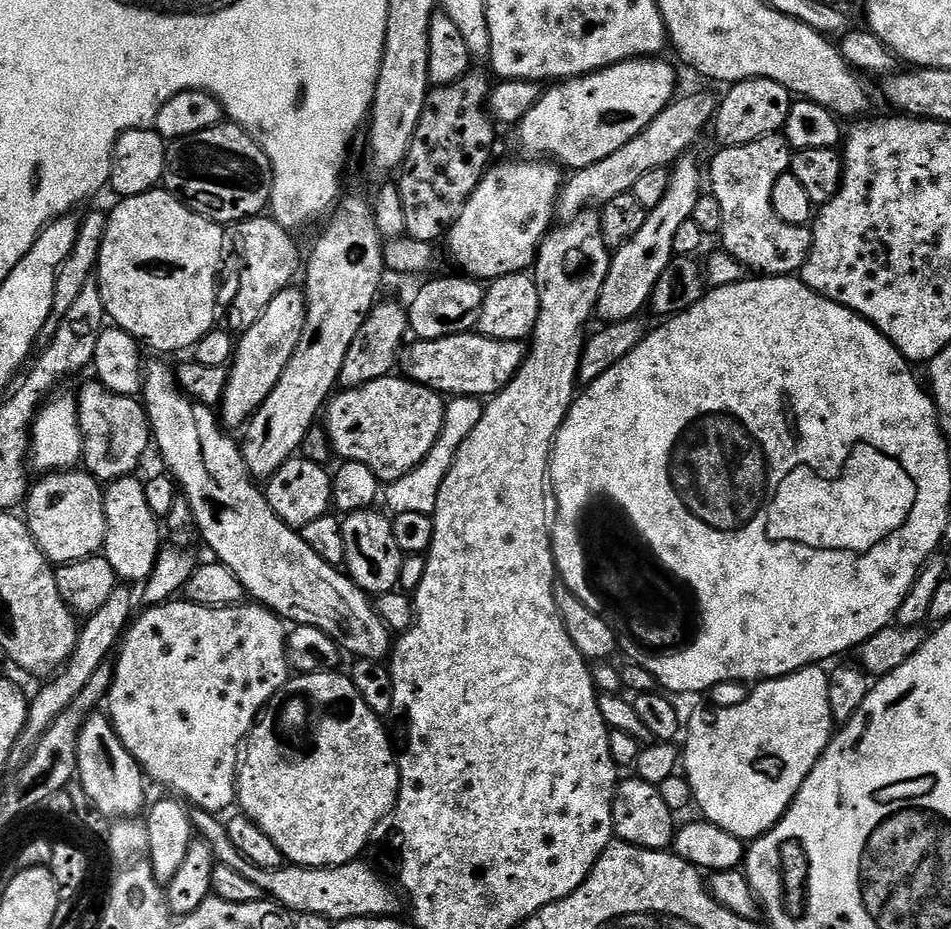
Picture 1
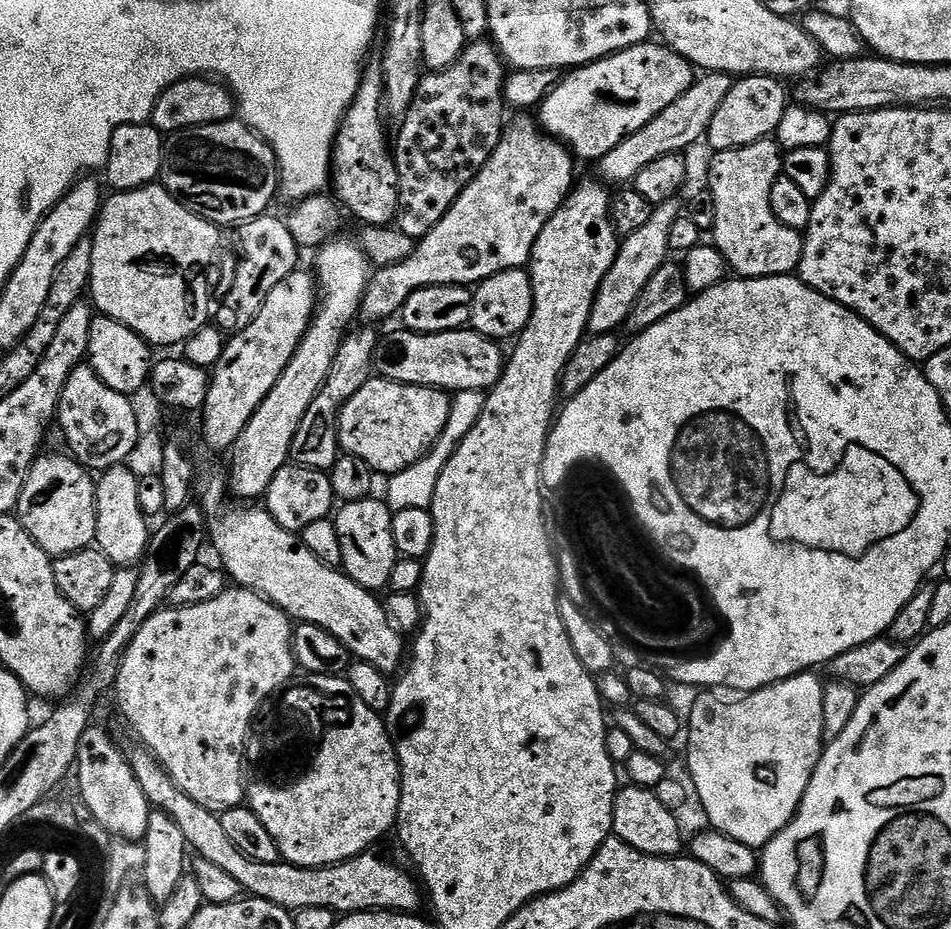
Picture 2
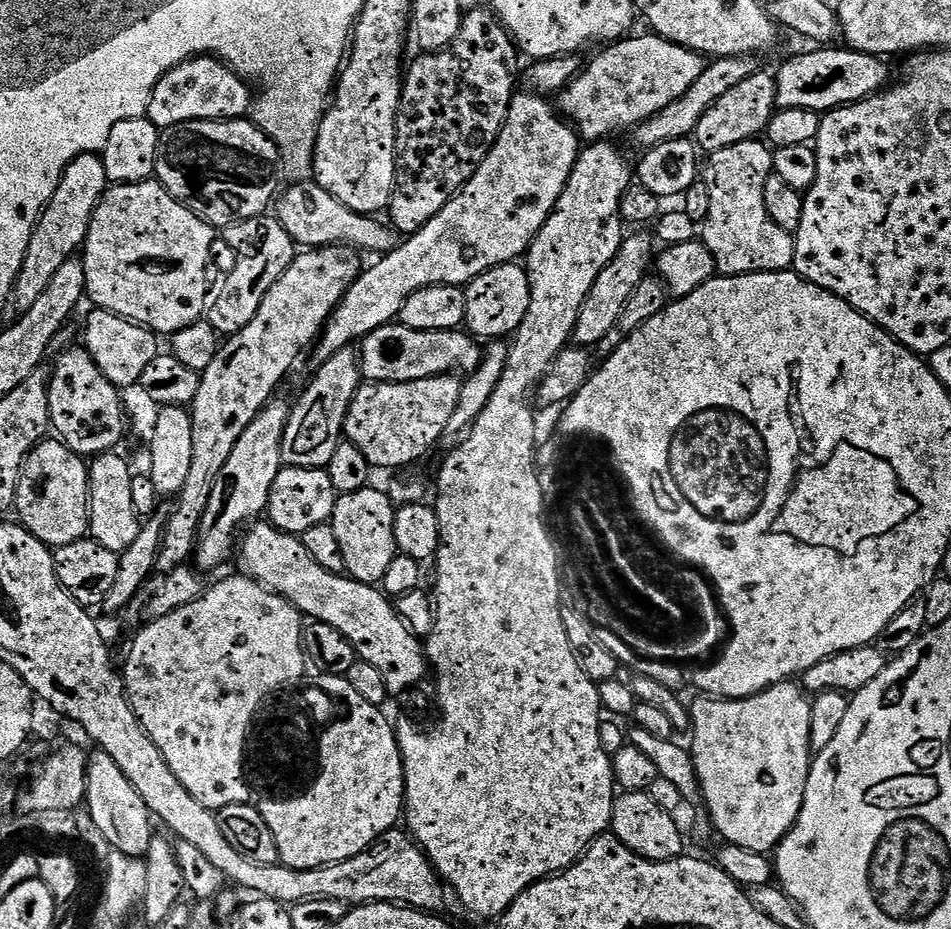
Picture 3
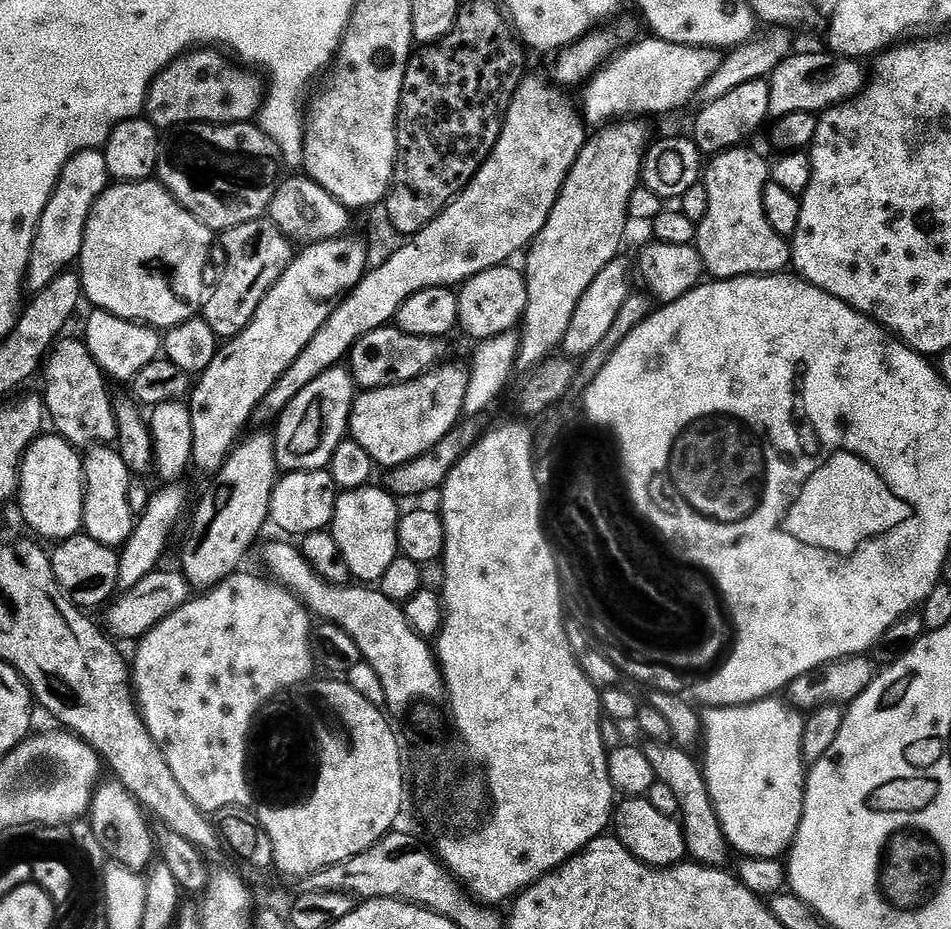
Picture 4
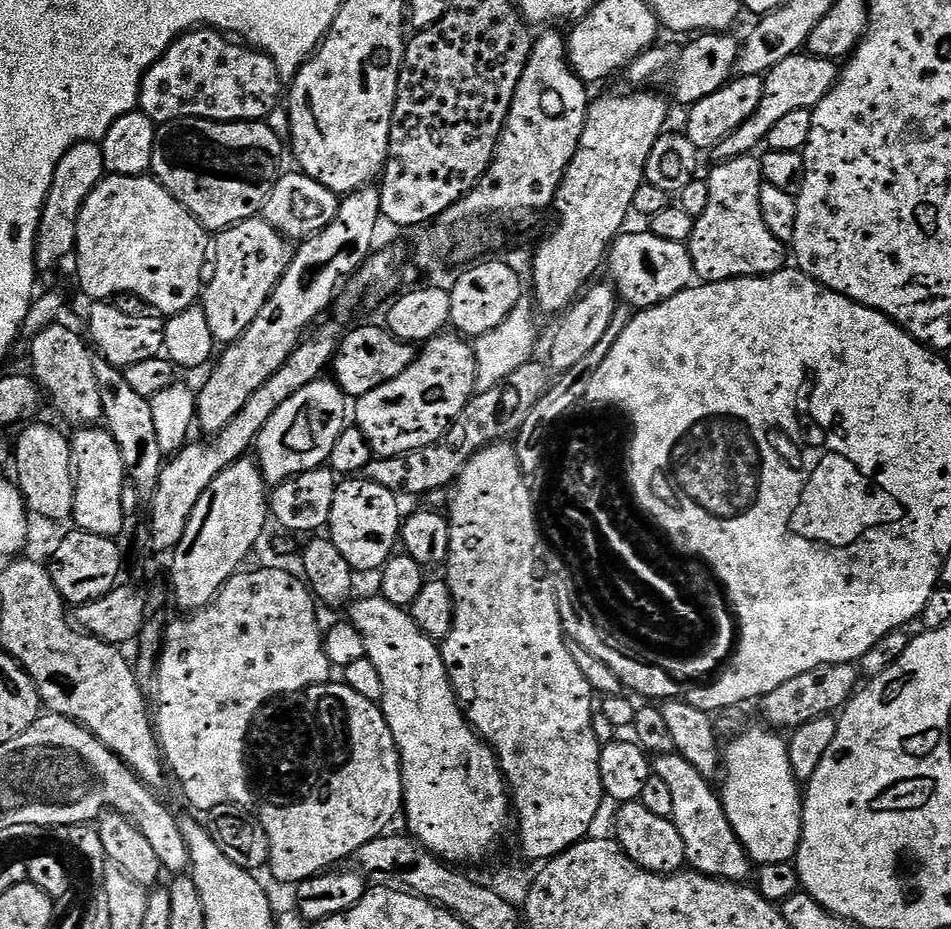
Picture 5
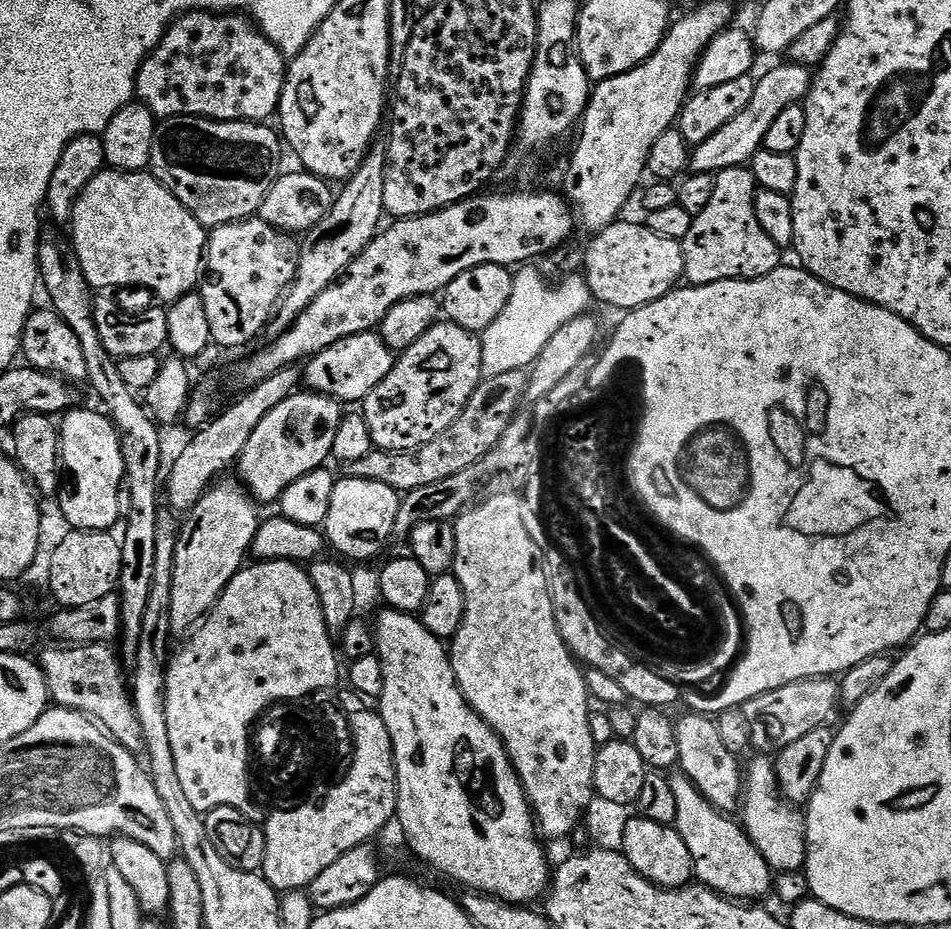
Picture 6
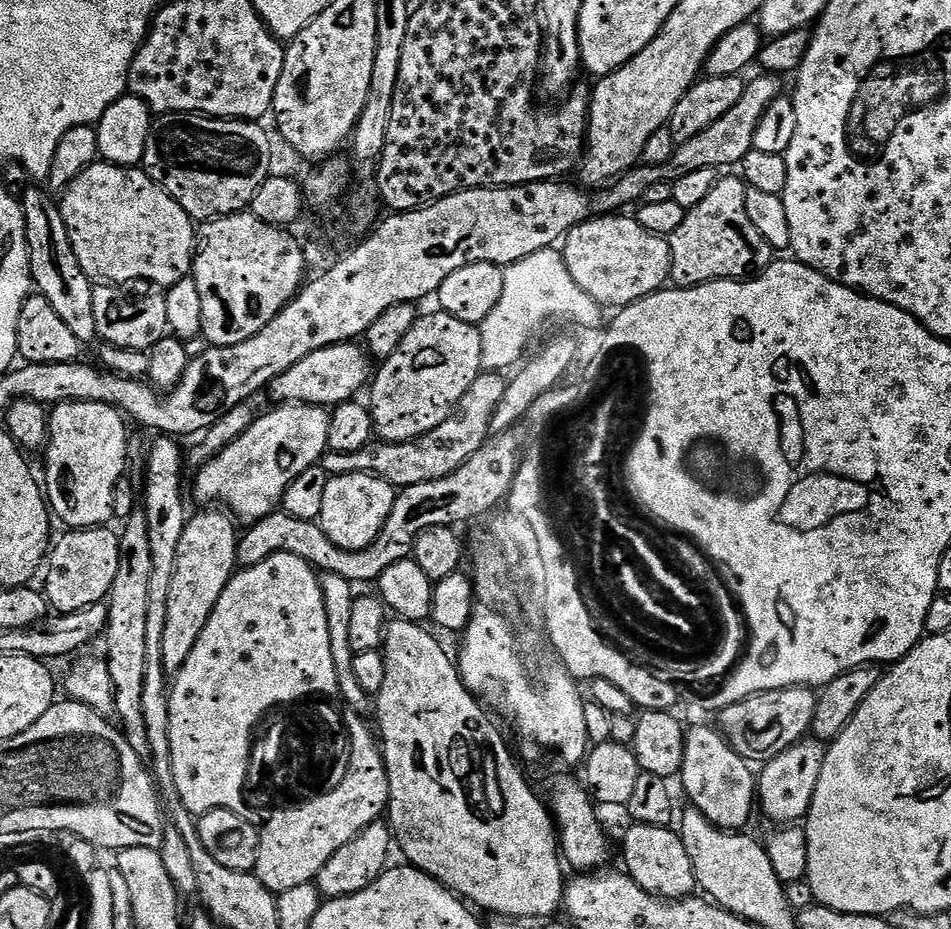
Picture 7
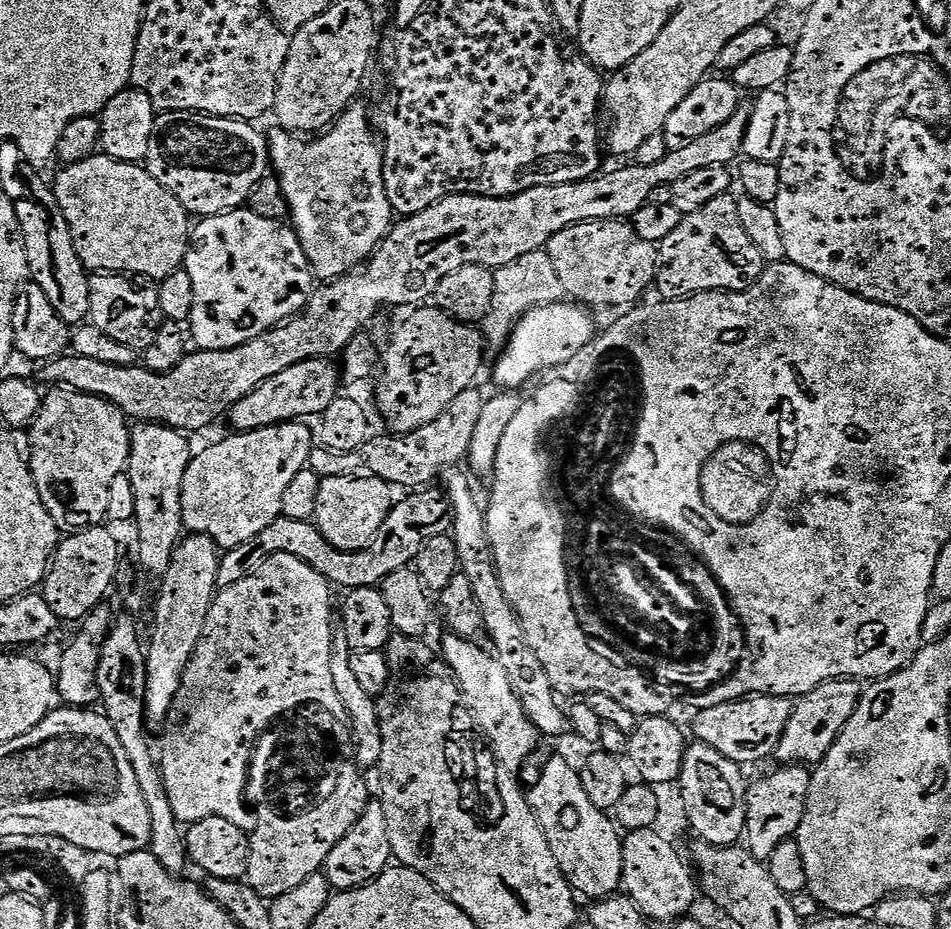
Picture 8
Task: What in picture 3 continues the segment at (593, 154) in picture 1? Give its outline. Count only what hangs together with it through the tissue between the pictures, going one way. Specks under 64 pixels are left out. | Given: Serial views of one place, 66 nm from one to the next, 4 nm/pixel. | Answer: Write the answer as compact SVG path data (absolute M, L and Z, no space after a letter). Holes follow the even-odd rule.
M633 35L605 47L608 49L559 93L559 111L585 141L604 142L615 132L635 129L682 98L704 73L706 60L699 52L647 35Z

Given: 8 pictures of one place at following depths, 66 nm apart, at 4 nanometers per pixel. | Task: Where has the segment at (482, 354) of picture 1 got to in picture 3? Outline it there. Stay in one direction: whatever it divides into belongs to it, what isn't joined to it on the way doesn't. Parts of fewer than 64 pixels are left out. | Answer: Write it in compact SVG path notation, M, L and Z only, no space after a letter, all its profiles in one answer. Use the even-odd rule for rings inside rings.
M393 322L374 330L359 341L358 353L360 375L365 381L373 384L409 384L435 376L447 376L449 374L473 374L479 369L482 359L482 348L479 343L467 331L453 330L441 332L427 332L406 327L406 325Z

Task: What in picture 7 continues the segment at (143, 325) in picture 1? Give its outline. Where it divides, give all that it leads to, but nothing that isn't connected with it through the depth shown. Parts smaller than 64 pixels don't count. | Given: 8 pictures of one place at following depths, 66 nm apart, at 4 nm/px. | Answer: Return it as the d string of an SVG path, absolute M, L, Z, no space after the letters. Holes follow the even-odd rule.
M107 162L91 164L64 189L59 206L74 254L93 282L109 280L112 284L128 284L131 280L149 280L168 290L192 271L194 253L198 248L194 221L168 191L148 177L143 167Z

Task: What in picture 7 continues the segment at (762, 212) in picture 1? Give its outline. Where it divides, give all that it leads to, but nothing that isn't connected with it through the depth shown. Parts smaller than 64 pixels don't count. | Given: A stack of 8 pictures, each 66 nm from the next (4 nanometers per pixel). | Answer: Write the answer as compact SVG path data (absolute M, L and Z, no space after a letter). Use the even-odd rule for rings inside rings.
M726 176L717 181L698 206L686 212L685 220L670 237L670 280L677 288L696 288L700 284L709 284L711 280L743 281L758 260L757 251L746 240L744 233L744 227L749 223L744 211L745 181L741 177L740 181L736 176Z

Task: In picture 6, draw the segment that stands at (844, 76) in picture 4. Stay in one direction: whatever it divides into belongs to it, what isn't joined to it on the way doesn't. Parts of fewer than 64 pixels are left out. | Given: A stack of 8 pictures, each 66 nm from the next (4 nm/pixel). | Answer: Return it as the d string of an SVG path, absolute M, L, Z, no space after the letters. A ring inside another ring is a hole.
M783 62L772 68L756 81L754 96L750 98L746 108L735 115L726 126L715 131L706 142L695 145L690 152L690 168L693 173L715 174L731 168L743 168L752 157L764 147L766 130L774 124L774 118L782 114L782 110L799 105L808 94L810 72L803 64Z

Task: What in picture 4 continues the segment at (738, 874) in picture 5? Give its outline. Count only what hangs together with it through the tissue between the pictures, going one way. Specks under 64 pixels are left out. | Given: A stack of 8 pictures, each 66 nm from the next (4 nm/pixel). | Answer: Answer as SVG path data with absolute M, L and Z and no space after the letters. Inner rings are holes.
M675 743L643 745L646 758L650 758L650 766L654 766L654 774L658 780L666 782L674 794L678 794L680 807L679 821L684 829L684 841L688 847L688 856L697 864L709 866L727 865L730 845L724 837L722 826L718 822L718 814L712 805L708 793L708 784L704 781L704 770L699 759L692 757L691 751L685 750Z

